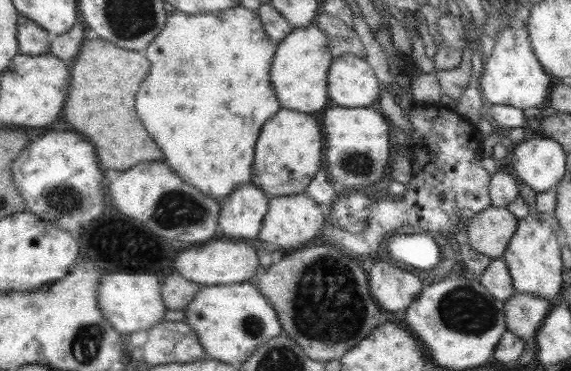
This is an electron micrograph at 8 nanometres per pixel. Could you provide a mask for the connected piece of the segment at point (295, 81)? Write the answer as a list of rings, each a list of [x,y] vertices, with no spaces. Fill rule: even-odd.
[[[316,22],[293,29],[277,44],[270,68],[273,92],[282,108],[317,114],[327,104],[327,69],[332,61],[327,43],[327,31],[321,30]]]

